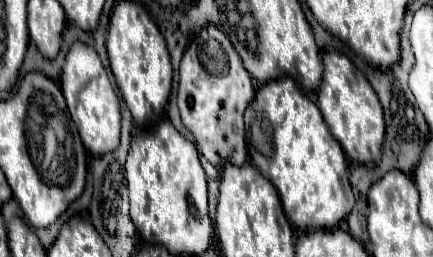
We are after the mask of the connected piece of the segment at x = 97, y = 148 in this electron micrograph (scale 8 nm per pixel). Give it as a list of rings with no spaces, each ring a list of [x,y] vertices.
[[[82,41],[72,43],[72,47],[66,55],[62,73],[60,73],[60,89],[66,97],[70,117],[74,121],[74,125],[78,127],[78,133],[80,133],[86,149],[96,155],[114,151],[120,145],[120,123],[122,123],[120,101],[112,89],[112,83],[102,67],[102,61],[100,61],[98,53],[94,51],[94,47],[86,45]]]

